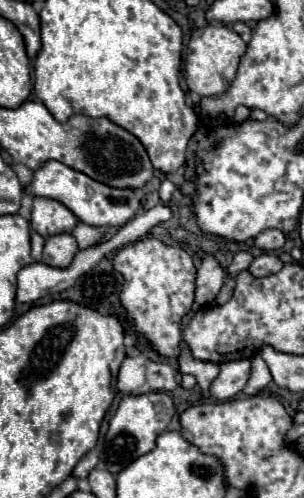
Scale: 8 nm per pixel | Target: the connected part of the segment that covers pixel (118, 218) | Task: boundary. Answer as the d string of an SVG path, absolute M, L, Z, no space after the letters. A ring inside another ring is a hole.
M48 160L44 162L44 166L34 170L34 176L30 180L30 184L24 188L26 194L32 196L44 196L44 198L52 198L62 202L68 210L72 210L72 214L90 226L124 226L128 220L132 220L136 216L136 212L140 210L140 192L136 190L118 190L118 188L110 188L104 186L92 178L88 178L86 174L80 174L68 166L64 166L62 162L56 160Z

